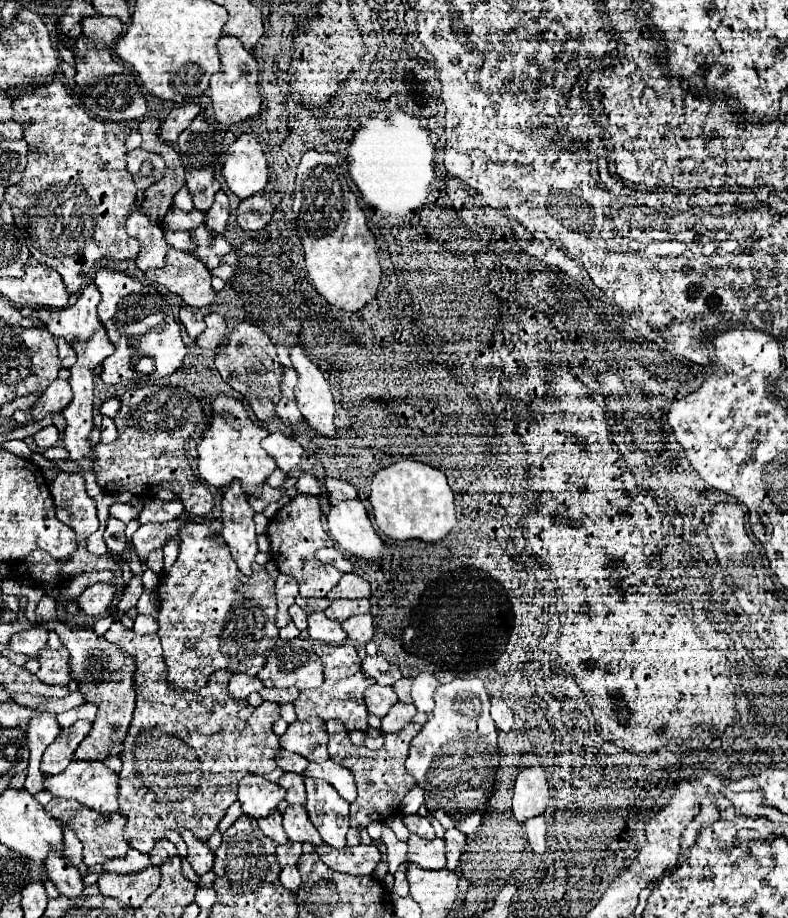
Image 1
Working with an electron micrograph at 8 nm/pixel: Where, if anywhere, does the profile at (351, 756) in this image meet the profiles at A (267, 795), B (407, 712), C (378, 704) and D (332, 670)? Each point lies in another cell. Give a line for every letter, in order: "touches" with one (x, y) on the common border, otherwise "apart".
A: apart
B: touches (398, 730)
C: apart
D: touches (339, 721)

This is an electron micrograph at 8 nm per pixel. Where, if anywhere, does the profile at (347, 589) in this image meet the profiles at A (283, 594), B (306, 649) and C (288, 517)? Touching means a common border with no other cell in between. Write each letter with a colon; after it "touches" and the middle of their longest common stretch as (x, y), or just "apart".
A: apart
B: apart
C: touches (335, 585)

